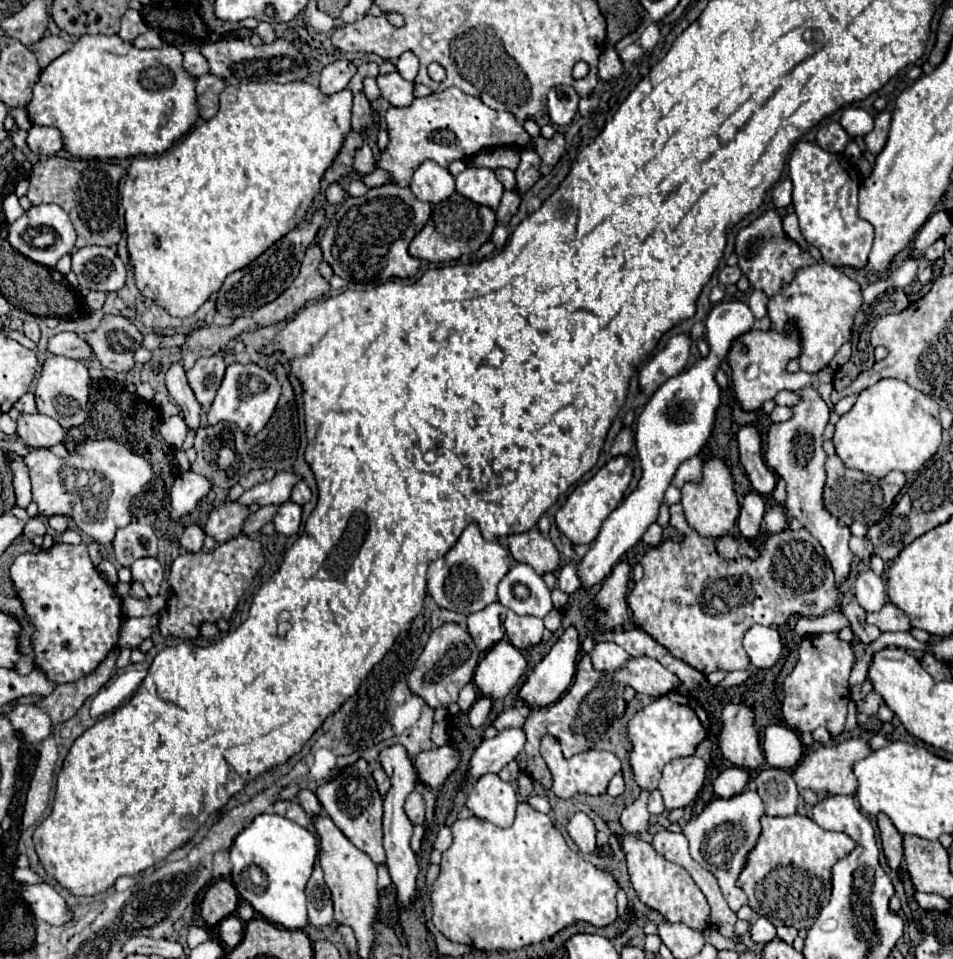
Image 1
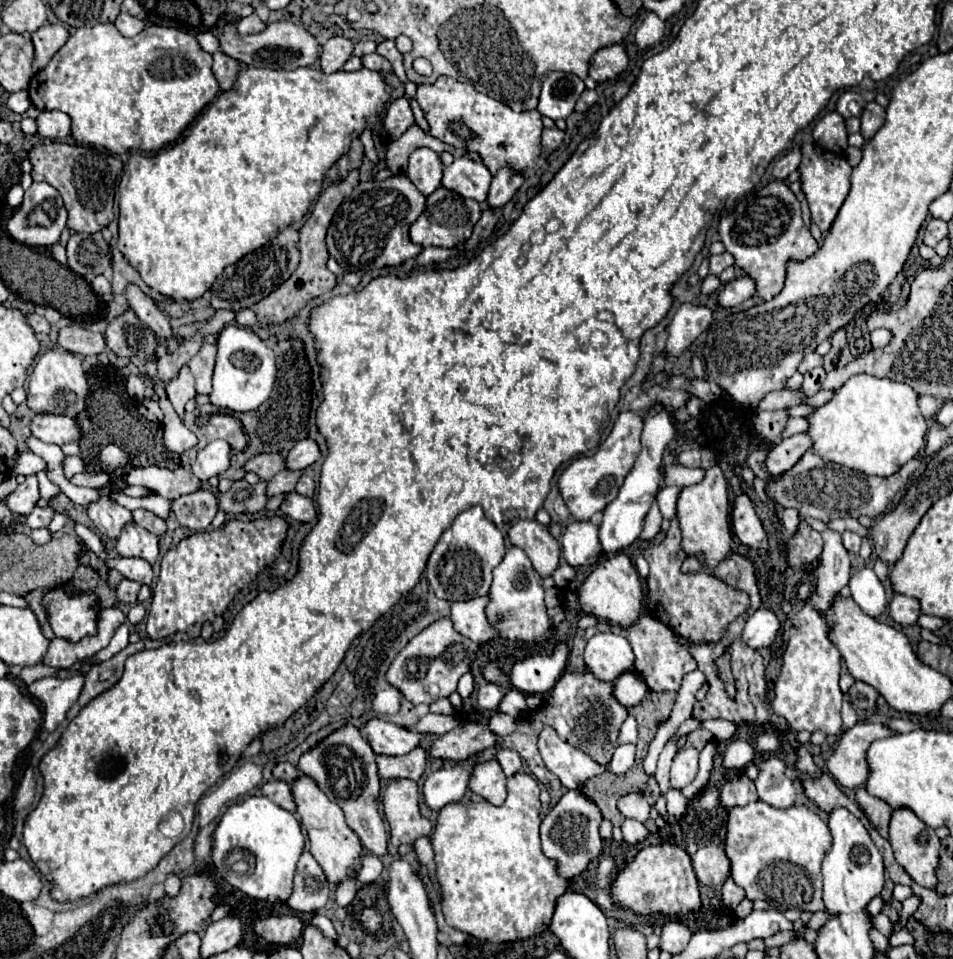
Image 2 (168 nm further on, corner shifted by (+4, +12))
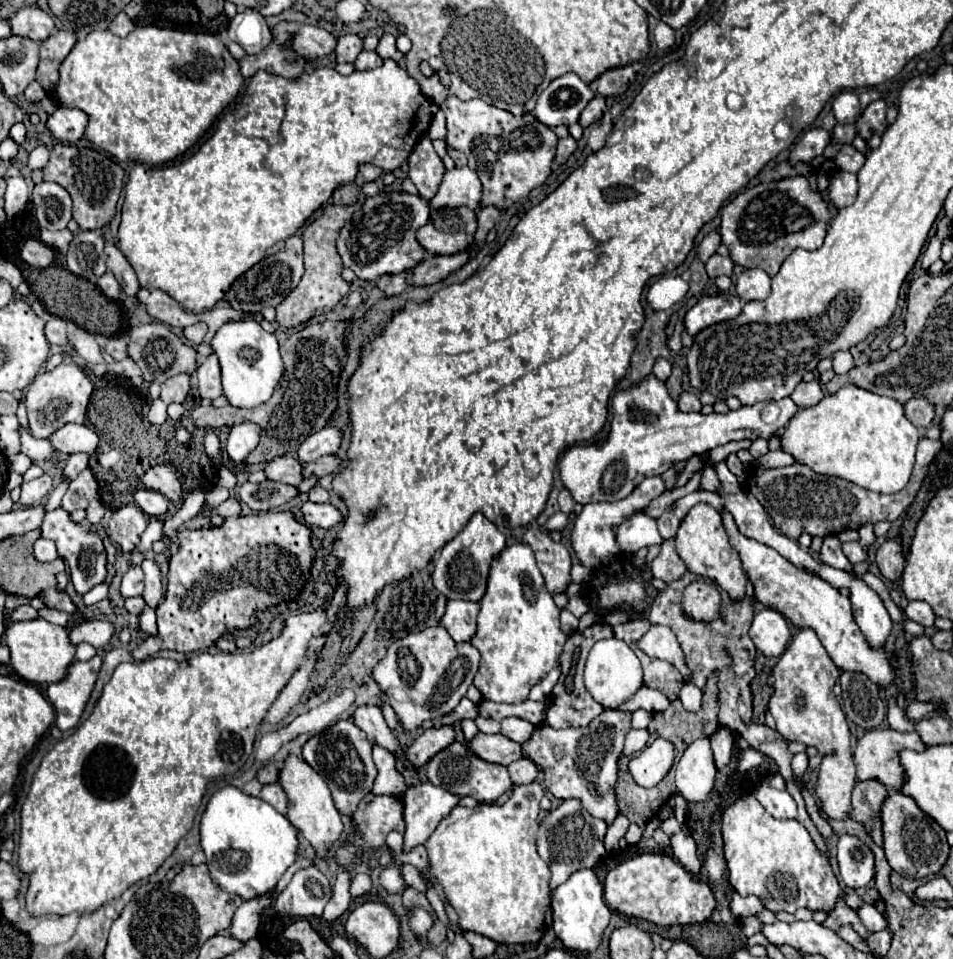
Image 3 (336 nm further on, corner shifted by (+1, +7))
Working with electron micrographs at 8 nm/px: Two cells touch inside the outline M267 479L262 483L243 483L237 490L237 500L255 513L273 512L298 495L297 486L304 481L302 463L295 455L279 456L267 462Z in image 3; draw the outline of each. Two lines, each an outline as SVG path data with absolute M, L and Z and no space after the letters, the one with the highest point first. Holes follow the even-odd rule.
M295 455L275 457L267 462L264 472L267 479L286 485L298 486L304 481L302 463Z
M264 480L262 483L243 483L237 490L237 500L255 513L273 512L298 495L297 486Z

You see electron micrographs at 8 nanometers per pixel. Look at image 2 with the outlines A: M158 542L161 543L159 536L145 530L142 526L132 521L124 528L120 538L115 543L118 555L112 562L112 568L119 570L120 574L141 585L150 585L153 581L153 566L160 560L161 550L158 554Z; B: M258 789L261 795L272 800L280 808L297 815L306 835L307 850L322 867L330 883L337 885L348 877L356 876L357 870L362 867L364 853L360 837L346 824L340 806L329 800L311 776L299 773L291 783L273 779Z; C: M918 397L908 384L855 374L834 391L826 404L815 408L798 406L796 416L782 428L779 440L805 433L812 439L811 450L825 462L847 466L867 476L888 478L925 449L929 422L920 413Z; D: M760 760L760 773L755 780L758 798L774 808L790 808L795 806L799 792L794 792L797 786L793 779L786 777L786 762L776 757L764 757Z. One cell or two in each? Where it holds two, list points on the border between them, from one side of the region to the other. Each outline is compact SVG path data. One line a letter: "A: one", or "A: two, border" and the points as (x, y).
A: two, border (117, 556), (143, 558), (152, 566)
B: two, border (291, 783), (291, 796), (295, 804), (295, 812)
C: two, border (814, 408), (804, 418), (807, 424), (805, 432)
D: one

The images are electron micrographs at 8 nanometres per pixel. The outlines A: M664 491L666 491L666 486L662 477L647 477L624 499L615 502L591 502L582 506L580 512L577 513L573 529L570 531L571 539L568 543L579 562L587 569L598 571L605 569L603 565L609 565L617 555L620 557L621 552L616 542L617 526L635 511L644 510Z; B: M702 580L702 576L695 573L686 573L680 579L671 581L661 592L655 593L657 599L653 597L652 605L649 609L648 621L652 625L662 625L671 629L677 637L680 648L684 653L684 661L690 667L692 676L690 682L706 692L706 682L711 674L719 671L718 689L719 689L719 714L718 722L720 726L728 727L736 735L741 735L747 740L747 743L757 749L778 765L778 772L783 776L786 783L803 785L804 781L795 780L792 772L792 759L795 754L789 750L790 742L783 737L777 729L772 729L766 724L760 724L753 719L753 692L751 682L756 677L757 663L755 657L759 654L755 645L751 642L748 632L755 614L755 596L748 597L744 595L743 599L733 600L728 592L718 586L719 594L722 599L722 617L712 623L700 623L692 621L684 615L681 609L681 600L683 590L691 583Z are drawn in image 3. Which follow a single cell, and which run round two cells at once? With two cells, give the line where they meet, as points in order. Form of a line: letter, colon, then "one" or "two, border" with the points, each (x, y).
A: one
B: one

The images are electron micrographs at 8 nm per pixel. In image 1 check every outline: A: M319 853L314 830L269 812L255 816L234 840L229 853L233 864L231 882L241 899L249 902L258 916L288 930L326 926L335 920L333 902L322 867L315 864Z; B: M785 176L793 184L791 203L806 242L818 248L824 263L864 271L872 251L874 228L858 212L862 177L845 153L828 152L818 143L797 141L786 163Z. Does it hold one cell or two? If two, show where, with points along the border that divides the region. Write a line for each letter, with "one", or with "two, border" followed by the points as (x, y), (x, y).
A: two, border (315, 865), (304, 888), (307, 899), (308, 925)
B: one

